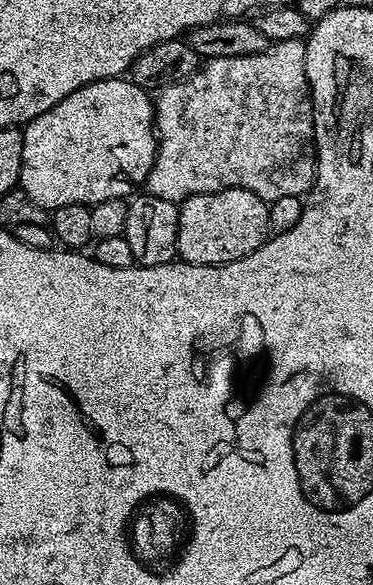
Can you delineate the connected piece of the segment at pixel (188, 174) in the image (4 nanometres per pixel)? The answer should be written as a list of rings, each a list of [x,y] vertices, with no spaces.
[[[289,39],[280,43],[271,43],[263,51],[249,51],[241,57],[217,57],[206,60],[190,79],[183,79],[179,83],[168,83],[154,96],[155,104],[155,134],[157,136],[157,154],[155,168],[149,173],[145,184],[146,190],[153,197],[161,197],[161,201],[179,205],[191,195],[217,193],[225,189],[240,187],[257,197],[261,197],[268,204],[277,201],[277,197],[303,197],[310,192],[315,184],[315,165],[317,152],[315,149],[315,110],[311,104],[311,86],[305,73],[305,53],[307,45],[303,39]]]

